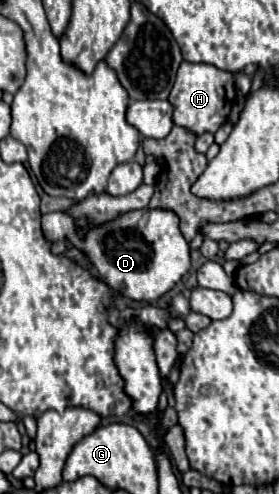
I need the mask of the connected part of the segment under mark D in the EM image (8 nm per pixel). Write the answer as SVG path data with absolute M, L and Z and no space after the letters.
M139 209L129 211L115 221L95 227L85 239L77 237L73 219L67 213L43 215L43 233L49 241L69 239L75 247L83 249L97 273L123 297L131 301L157 301L163 297L191 267L189 243L179 231L177 215L161 209Z

